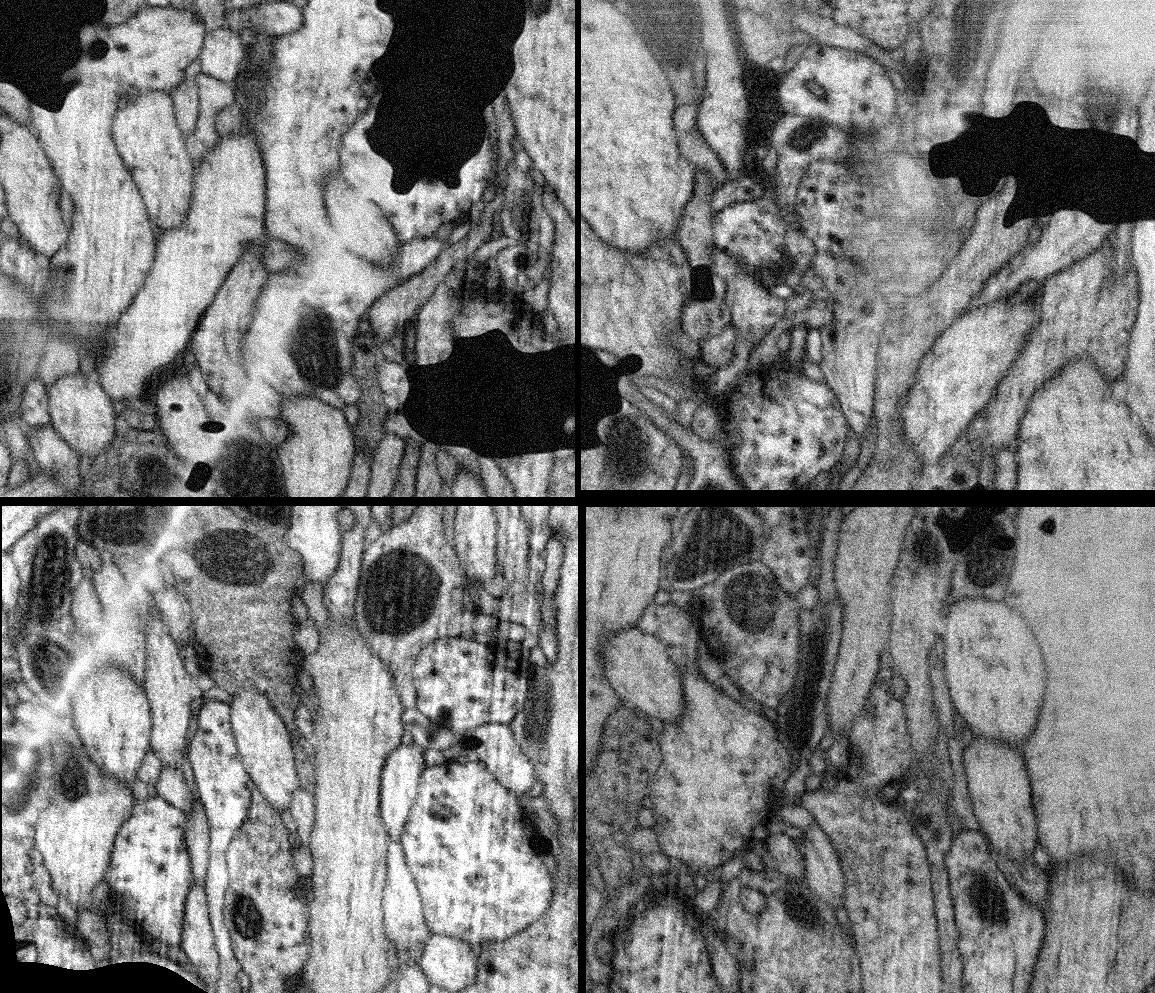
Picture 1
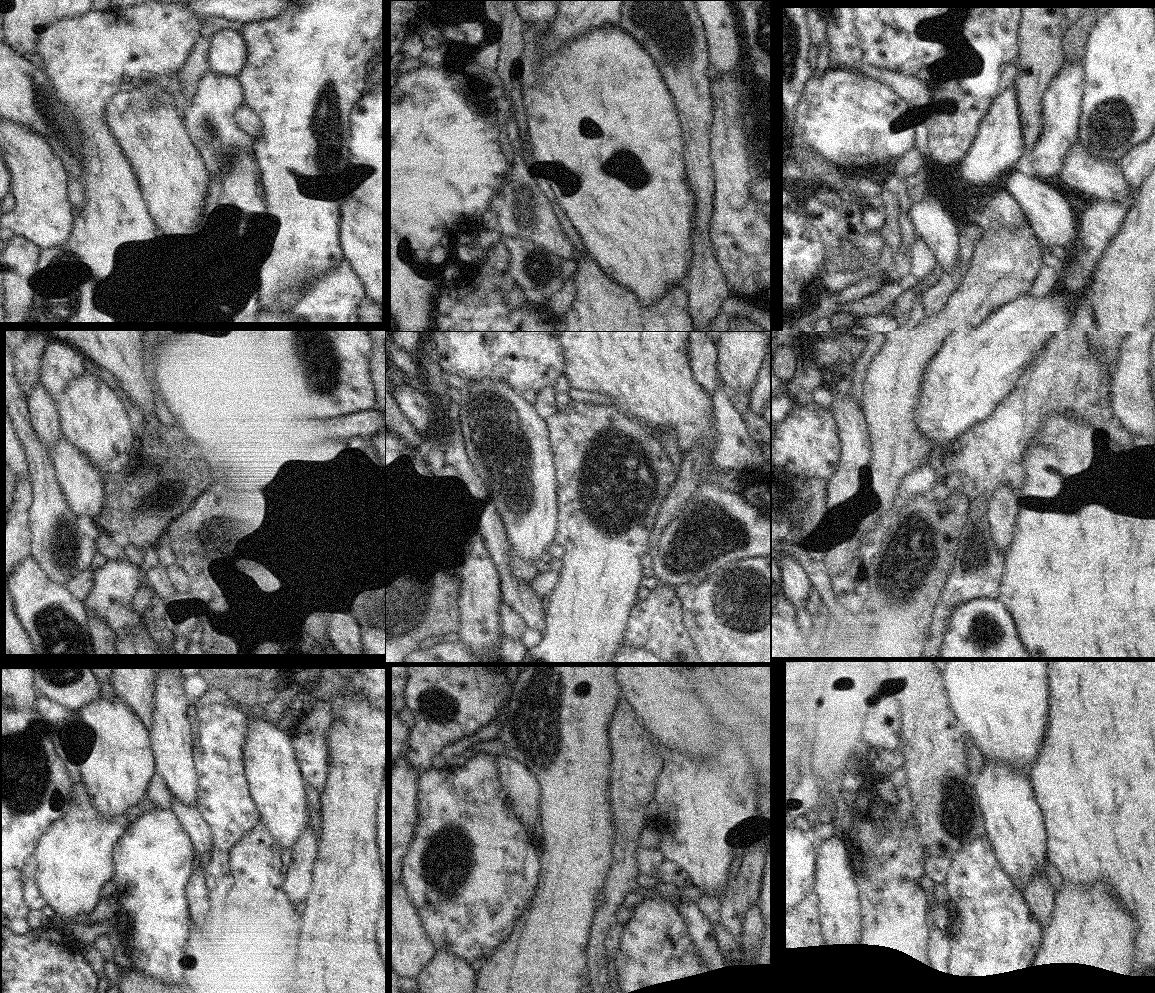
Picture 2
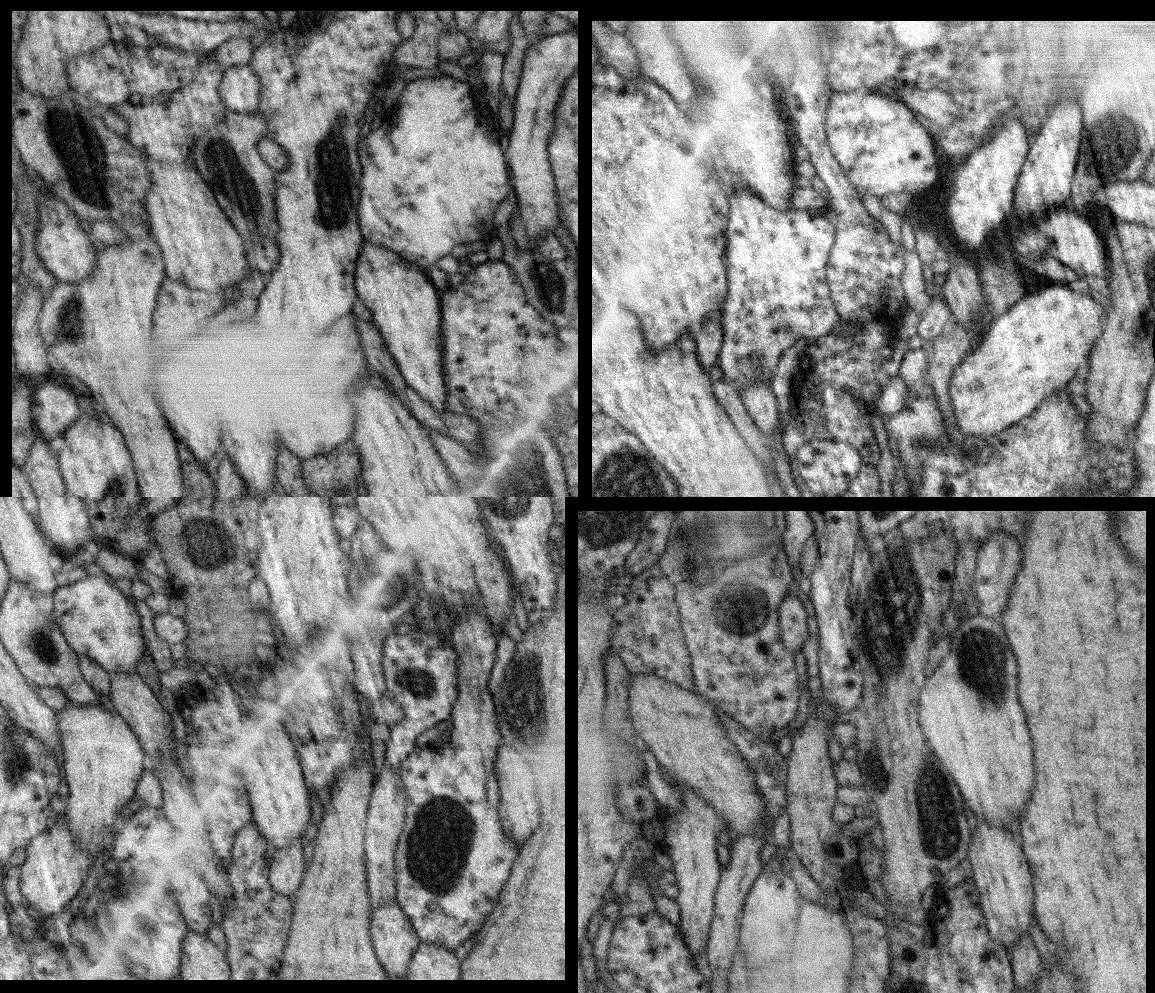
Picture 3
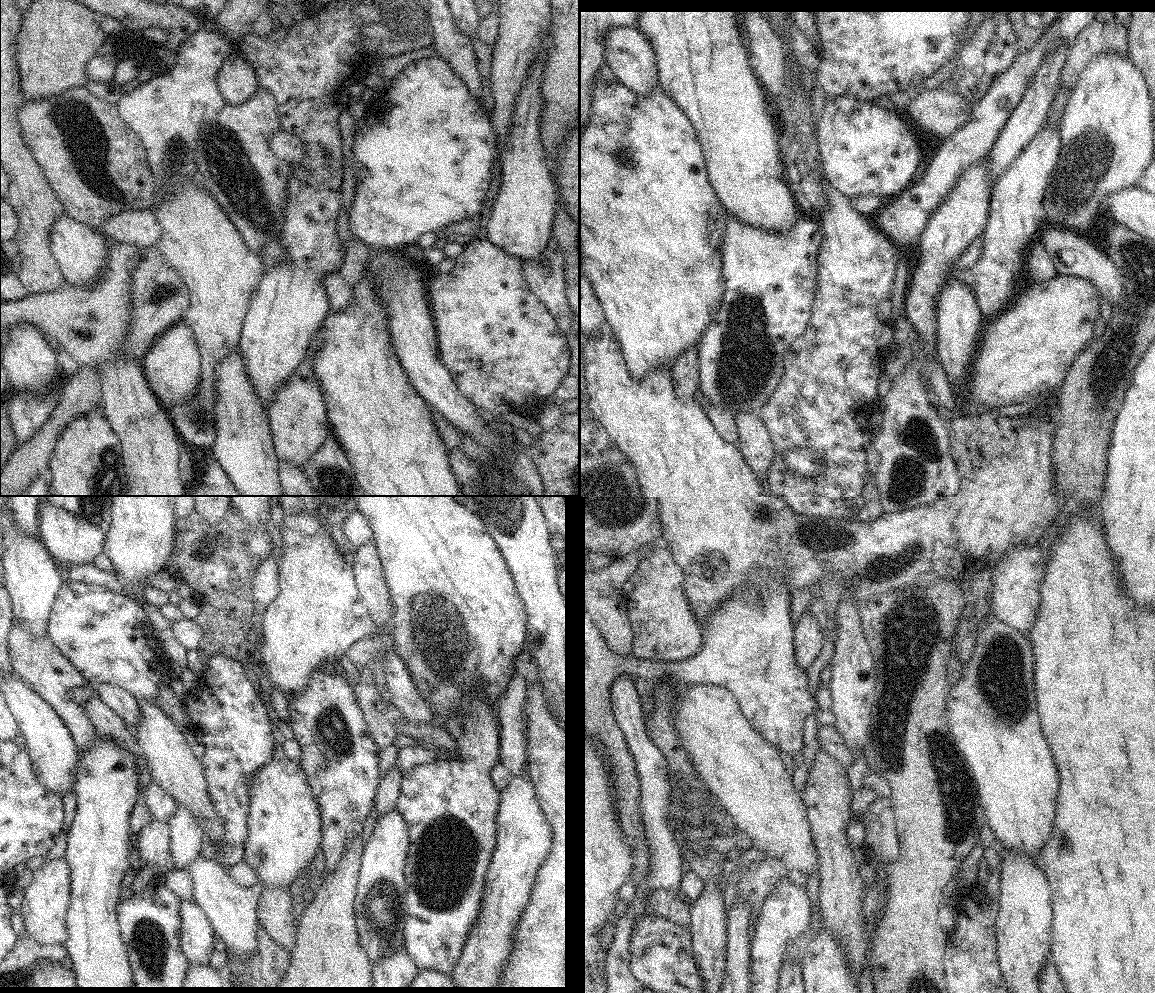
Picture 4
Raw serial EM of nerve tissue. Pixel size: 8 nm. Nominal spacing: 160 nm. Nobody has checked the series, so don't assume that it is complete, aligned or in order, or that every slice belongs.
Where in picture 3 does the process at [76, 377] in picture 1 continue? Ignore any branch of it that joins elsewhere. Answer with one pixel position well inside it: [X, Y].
[99, 470]

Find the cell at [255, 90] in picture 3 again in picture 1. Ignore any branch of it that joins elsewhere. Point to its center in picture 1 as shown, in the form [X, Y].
[223, 55]

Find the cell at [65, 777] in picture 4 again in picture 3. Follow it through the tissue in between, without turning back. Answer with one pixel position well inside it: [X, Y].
[22, 699]

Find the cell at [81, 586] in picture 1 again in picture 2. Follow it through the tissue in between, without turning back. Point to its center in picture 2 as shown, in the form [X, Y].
[104, 640]

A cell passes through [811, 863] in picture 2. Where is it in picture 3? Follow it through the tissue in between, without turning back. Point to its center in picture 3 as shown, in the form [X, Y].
[770, 919]

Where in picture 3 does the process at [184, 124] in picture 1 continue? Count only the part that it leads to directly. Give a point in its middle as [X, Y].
[236, 51]

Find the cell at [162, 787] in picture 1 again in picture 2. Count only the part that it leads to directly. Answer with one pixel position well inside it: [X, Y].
[196, 829]

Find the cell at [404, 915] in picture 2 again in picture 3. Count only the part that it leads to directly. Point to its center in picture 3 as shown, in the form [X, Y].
[393, 938]

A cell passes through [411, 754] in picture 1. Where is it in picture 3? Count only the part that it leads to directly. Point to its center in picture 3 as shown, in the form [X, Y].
[385, 819]

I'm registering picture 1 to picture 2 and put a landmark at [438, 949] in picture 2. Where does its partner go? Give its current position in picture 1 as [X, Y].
[437, 948]

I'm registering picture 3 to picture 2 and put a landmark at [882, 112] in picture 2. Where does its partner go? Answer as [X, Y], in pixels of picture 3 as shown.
[887, 120]

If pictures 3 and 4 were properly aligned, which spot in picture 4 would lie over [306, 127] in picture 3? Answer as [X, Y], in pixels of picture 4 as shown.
[298, 109]

